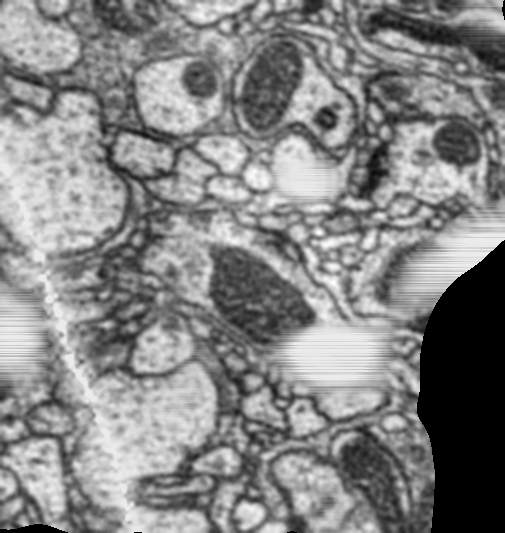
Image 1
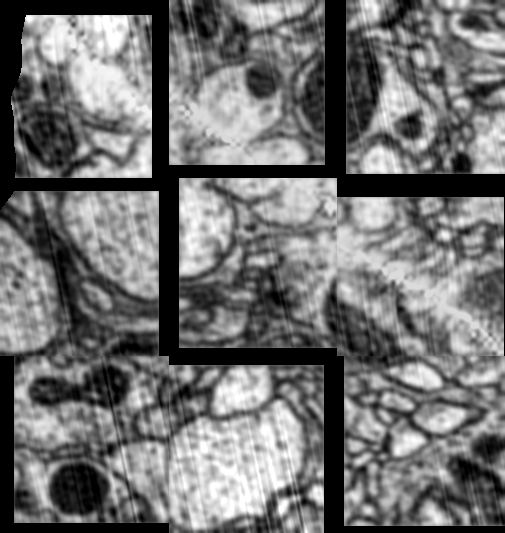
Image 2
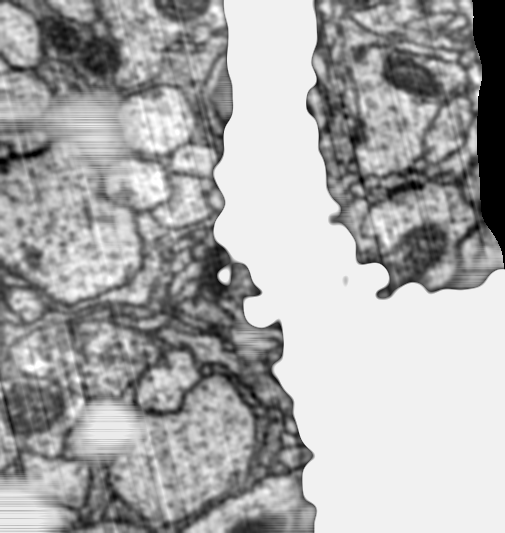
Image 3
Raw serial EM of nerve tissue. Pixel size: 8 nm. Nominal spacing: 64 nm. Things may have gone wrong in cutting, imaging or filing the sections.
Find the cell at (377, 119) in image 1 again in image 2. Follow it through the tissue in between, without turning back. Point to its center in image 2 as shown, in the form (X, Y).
(463, 106)

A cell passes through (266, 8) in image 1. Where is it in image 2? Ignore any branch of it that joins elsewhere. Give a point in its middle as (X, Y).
(315, 16)

